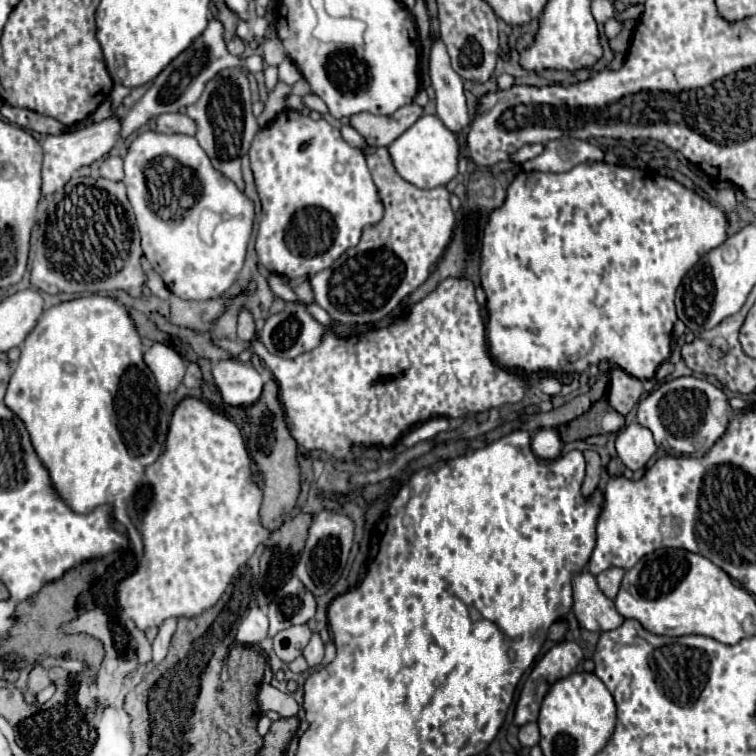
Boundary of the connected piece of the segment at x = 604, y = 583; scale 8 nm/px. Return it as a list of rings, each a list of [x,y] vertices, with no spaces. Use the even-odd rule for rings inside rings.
[[[610,567],[610,569],[602,571],[596,579],[598,579],[598,587],[602,589],[602,593],[604,593],[606,597],[614,599],[614,597],[618,595],[622,577],[624,577],[624,569],[620,569],[620,567]]]

